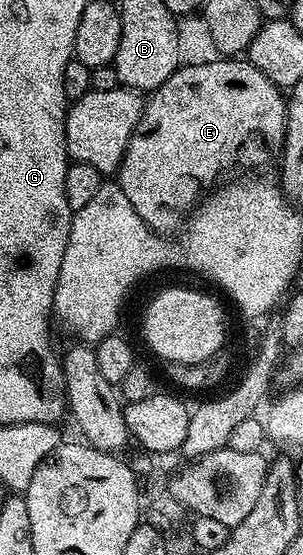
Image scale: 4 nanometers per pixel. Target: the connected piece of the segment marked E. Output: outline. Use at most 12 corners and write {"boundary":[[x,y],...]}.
{"boundary":[[251,62],[150,91],[117,184],[175,236],[226,170],[283,148],[287,98]]}

